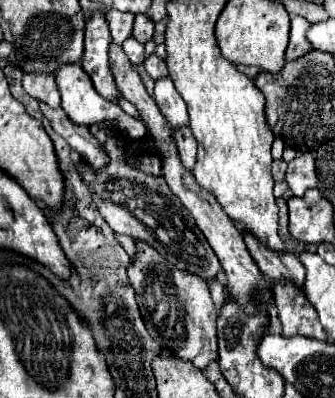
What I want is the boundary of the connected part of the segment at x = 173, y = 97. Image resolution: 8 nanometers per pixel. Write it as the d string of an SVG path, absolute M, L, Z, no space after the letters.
M163 78L163 82L155 82L155 94L153 94L161 114L165 116L171 132L177 132L179 128L189 124L187 108L183 98L177 94L171 78Z

